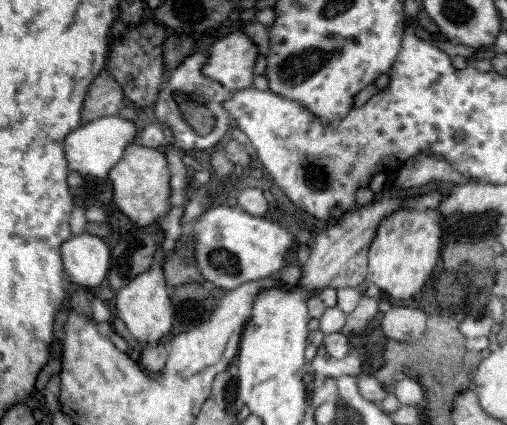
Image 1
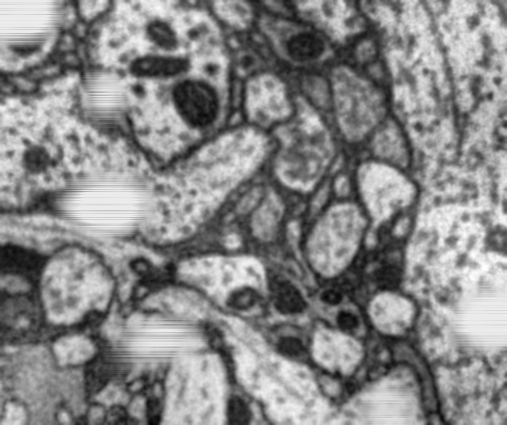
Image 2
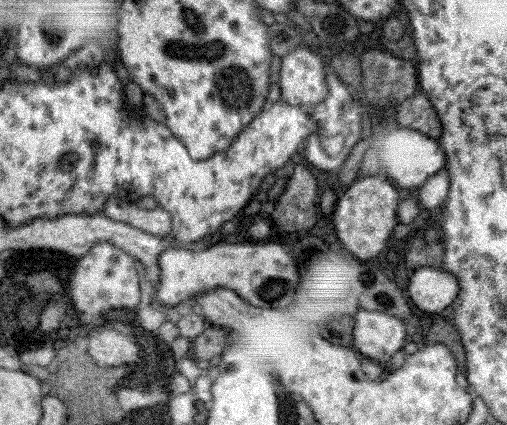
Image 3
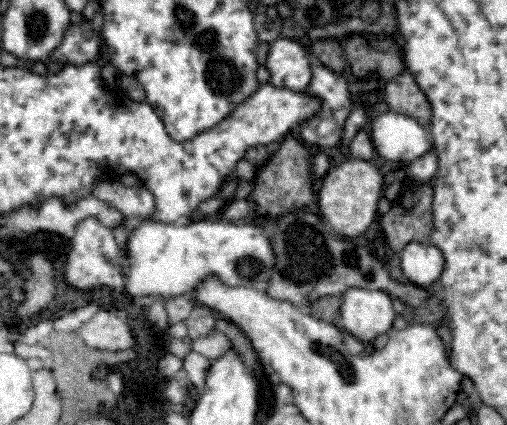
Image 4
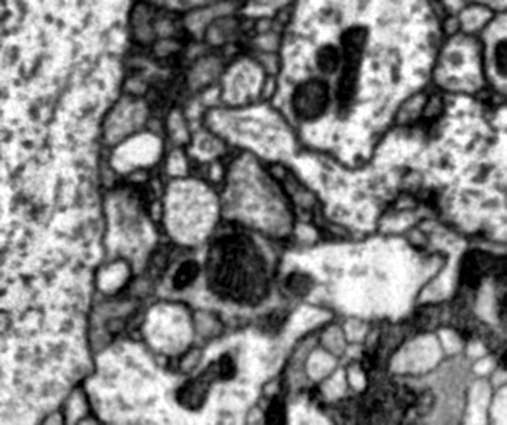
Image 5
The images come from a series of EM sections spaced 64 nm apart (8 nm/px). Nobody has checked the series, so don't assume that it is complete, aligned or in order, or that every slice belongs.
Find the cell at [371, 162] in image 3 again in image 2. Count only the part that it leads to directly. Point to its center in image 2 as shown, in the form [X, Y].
[343, 187]

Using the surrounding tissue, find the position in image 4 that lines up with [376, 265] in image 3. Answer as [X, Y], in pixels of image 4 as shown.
[363, 241]

